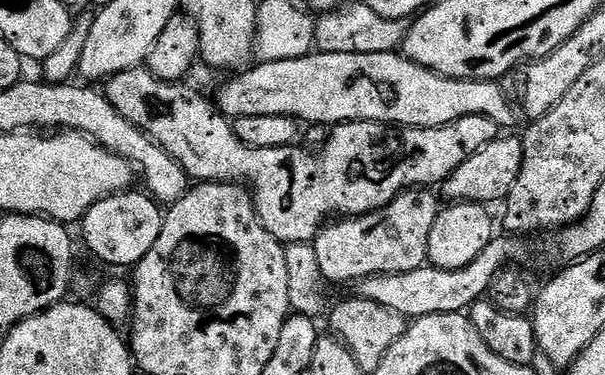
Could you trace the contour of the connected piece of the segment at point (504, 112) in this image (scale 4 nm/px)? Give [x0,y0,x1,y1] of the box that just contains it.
[217,50,521,130]

